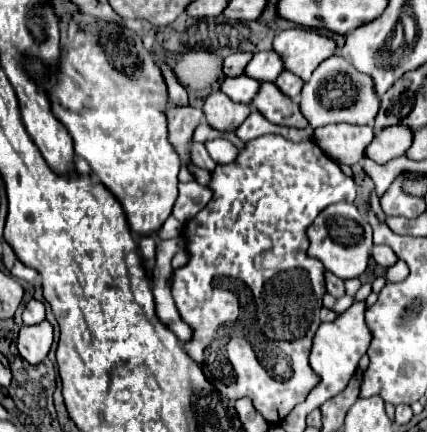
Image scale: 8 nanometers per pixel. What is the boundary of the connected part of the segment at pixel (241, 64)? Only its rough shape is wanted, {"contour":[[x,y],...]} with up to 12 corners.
{"contour":[[235,53],[225,57],[225,77],[241,75],[253,55]]}

